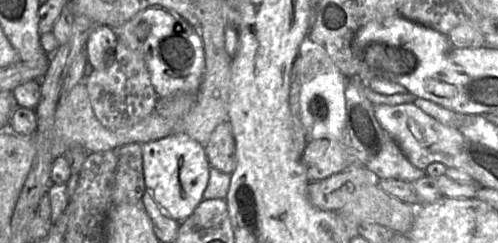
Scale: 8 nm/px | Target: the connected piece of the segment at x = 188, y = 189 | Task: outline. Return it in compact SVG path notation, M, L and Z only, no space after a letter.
M173 134L142 144L143 174L147 191L157 205L176 221L183 222L203 200L210 164L204 147L185 134Z

